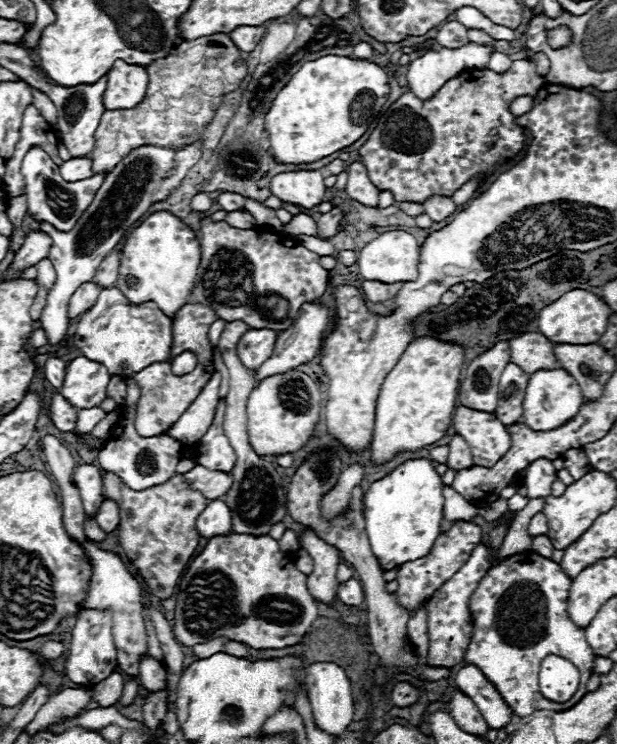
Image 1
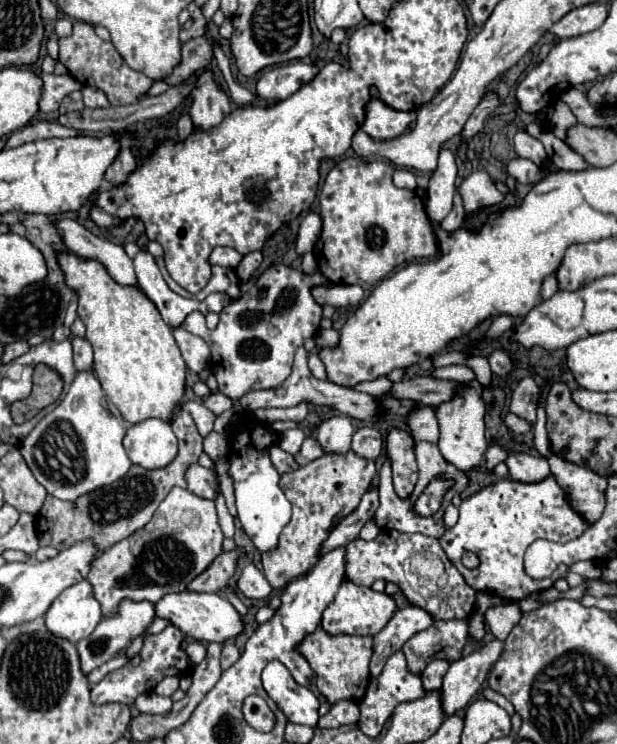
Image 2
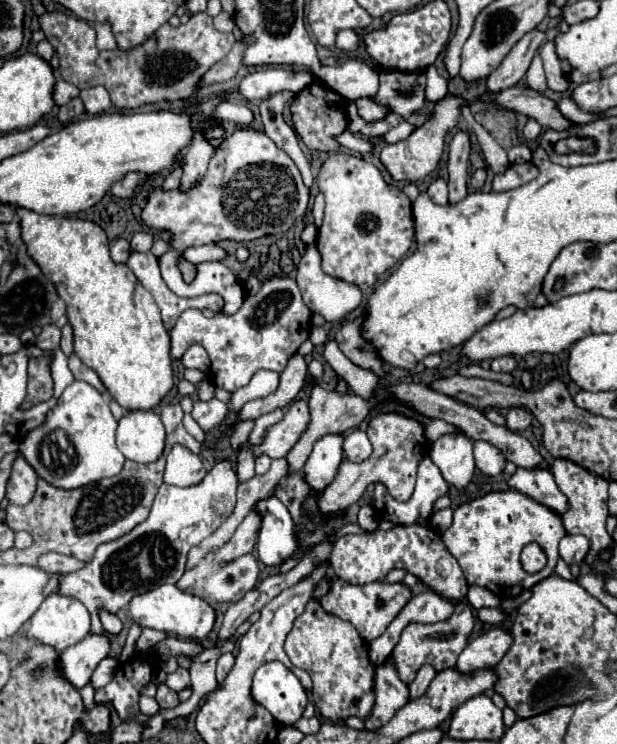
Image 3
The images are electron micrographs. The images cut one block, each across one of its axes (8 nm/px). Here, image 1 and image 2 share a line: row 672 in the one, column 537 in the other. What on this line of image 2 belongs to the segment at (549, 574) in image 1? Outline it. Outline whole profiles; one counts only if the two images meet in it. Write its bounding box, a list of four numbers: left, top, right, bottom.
[440,476,588,600]

